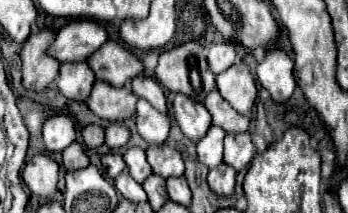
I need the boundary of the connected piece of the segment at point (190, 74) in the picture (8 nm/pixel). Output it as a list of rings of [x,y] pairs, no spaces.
[[[186,42],[162,52],[156,78],[170,92],[184,92],[194,100],[204,100],[216,88],[216,76],[210,72],[206,52],[198,42]]]

